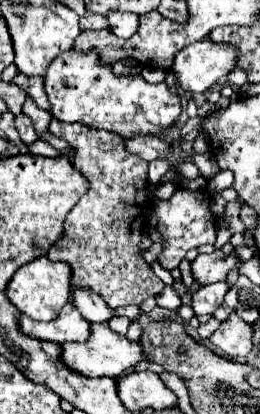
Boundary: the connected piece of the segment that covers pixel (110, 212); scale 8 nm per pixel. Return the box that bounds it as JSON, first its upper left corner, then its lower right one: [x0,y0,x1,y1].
[47,118,165,308]

